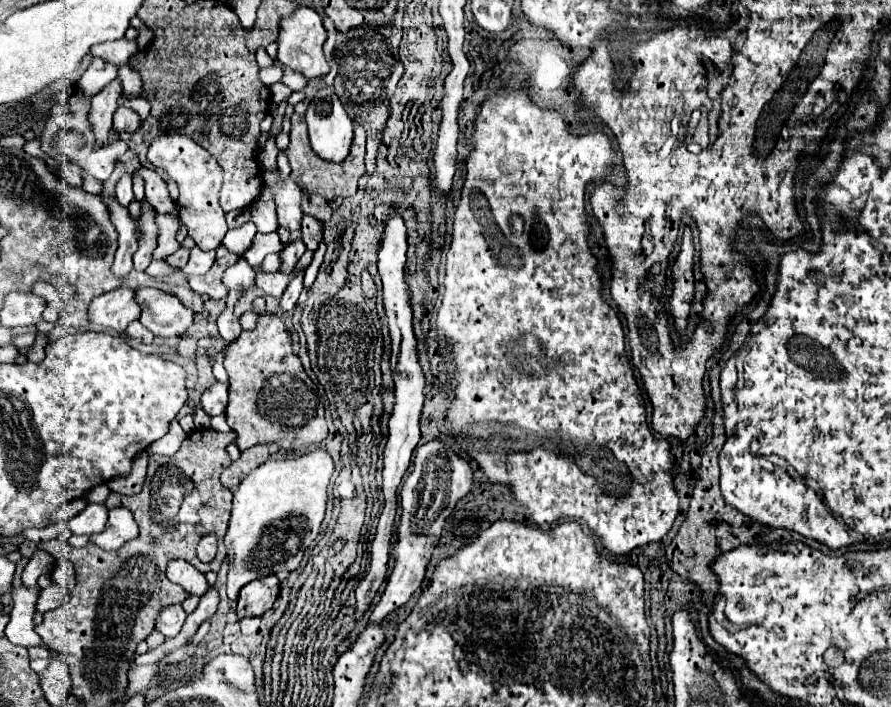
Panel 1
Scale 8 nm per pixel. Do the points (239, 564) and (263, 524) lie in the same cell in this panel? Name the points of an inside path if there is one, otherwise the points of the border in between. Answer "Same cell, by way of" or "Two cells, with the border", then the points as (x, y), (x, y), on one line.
Same cell, by way of (249, 542)

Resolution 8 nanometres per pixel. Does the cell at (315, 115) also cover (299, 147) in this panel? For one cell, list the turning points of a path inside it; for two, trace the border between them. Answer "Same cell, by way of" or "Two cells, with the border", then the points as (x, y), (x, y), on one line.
Two cells, with the border (309, 101), (308, 109), (305, 111), (305, 123), (307, 124), (307, 137), (309, 137), (311, 151), (313, 151), (315, 157), (335, 165)

